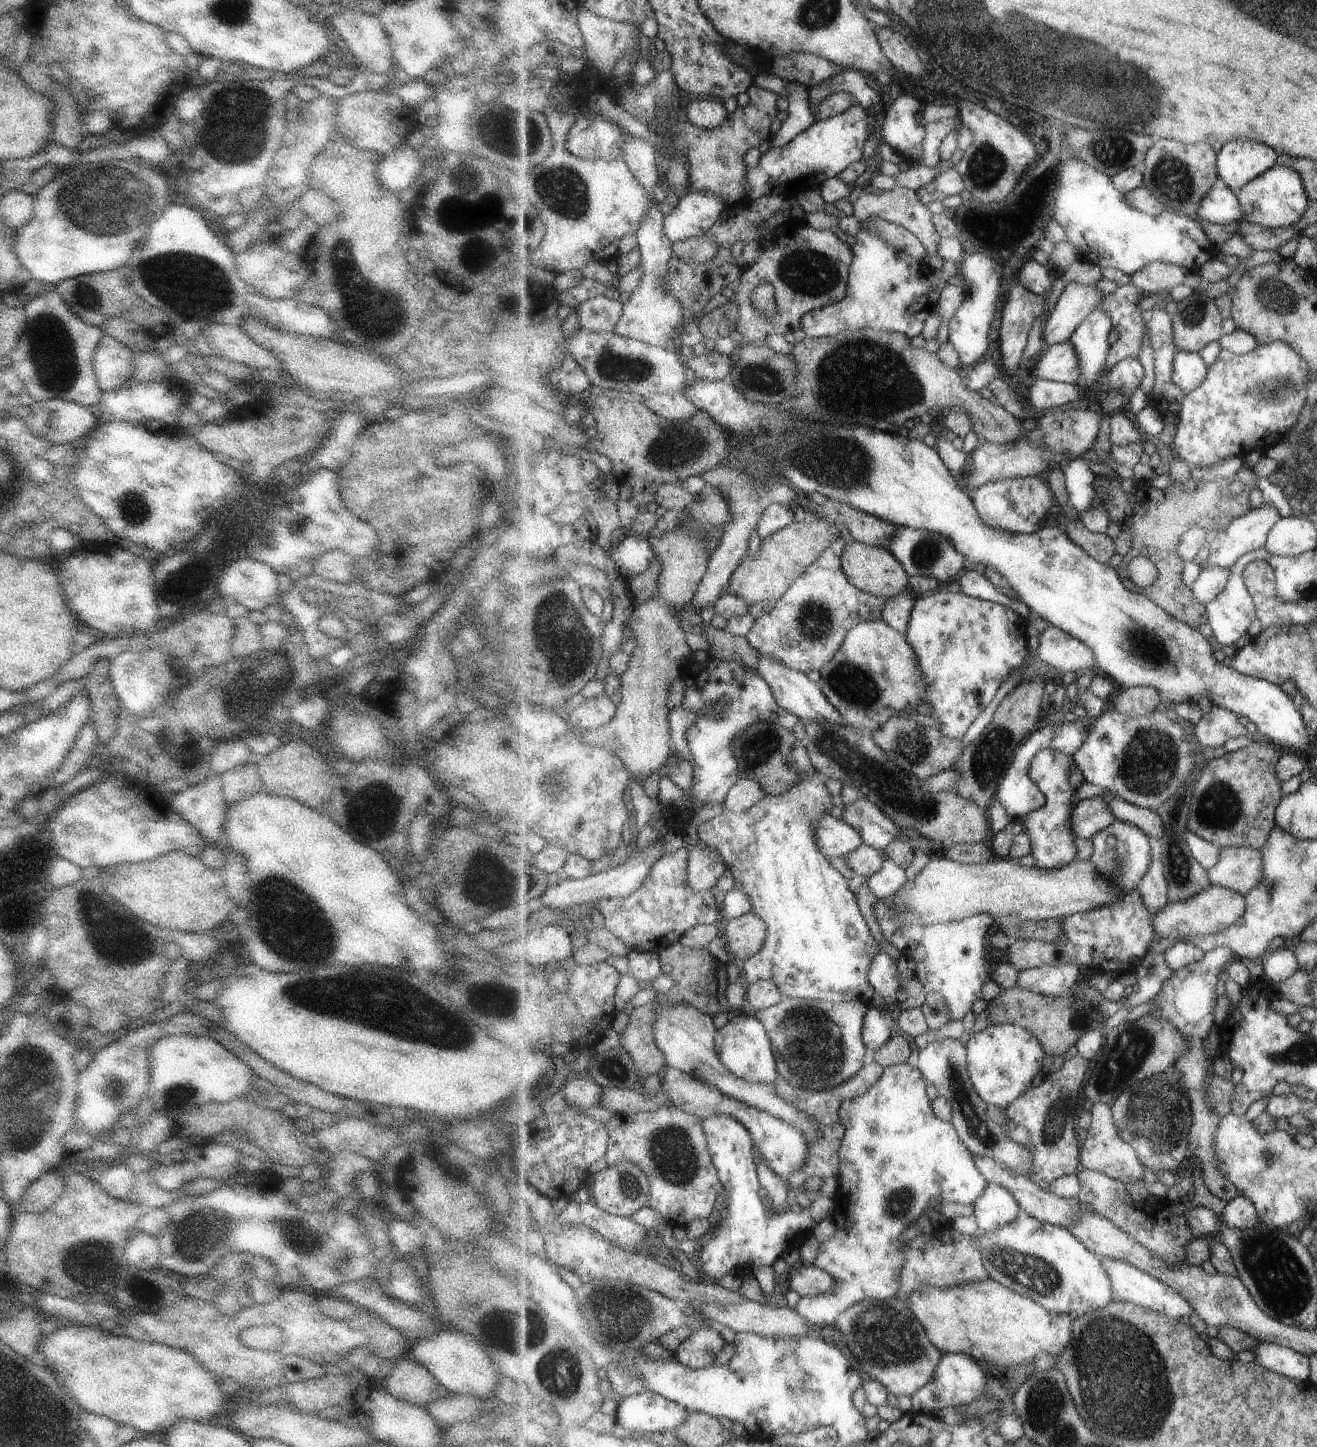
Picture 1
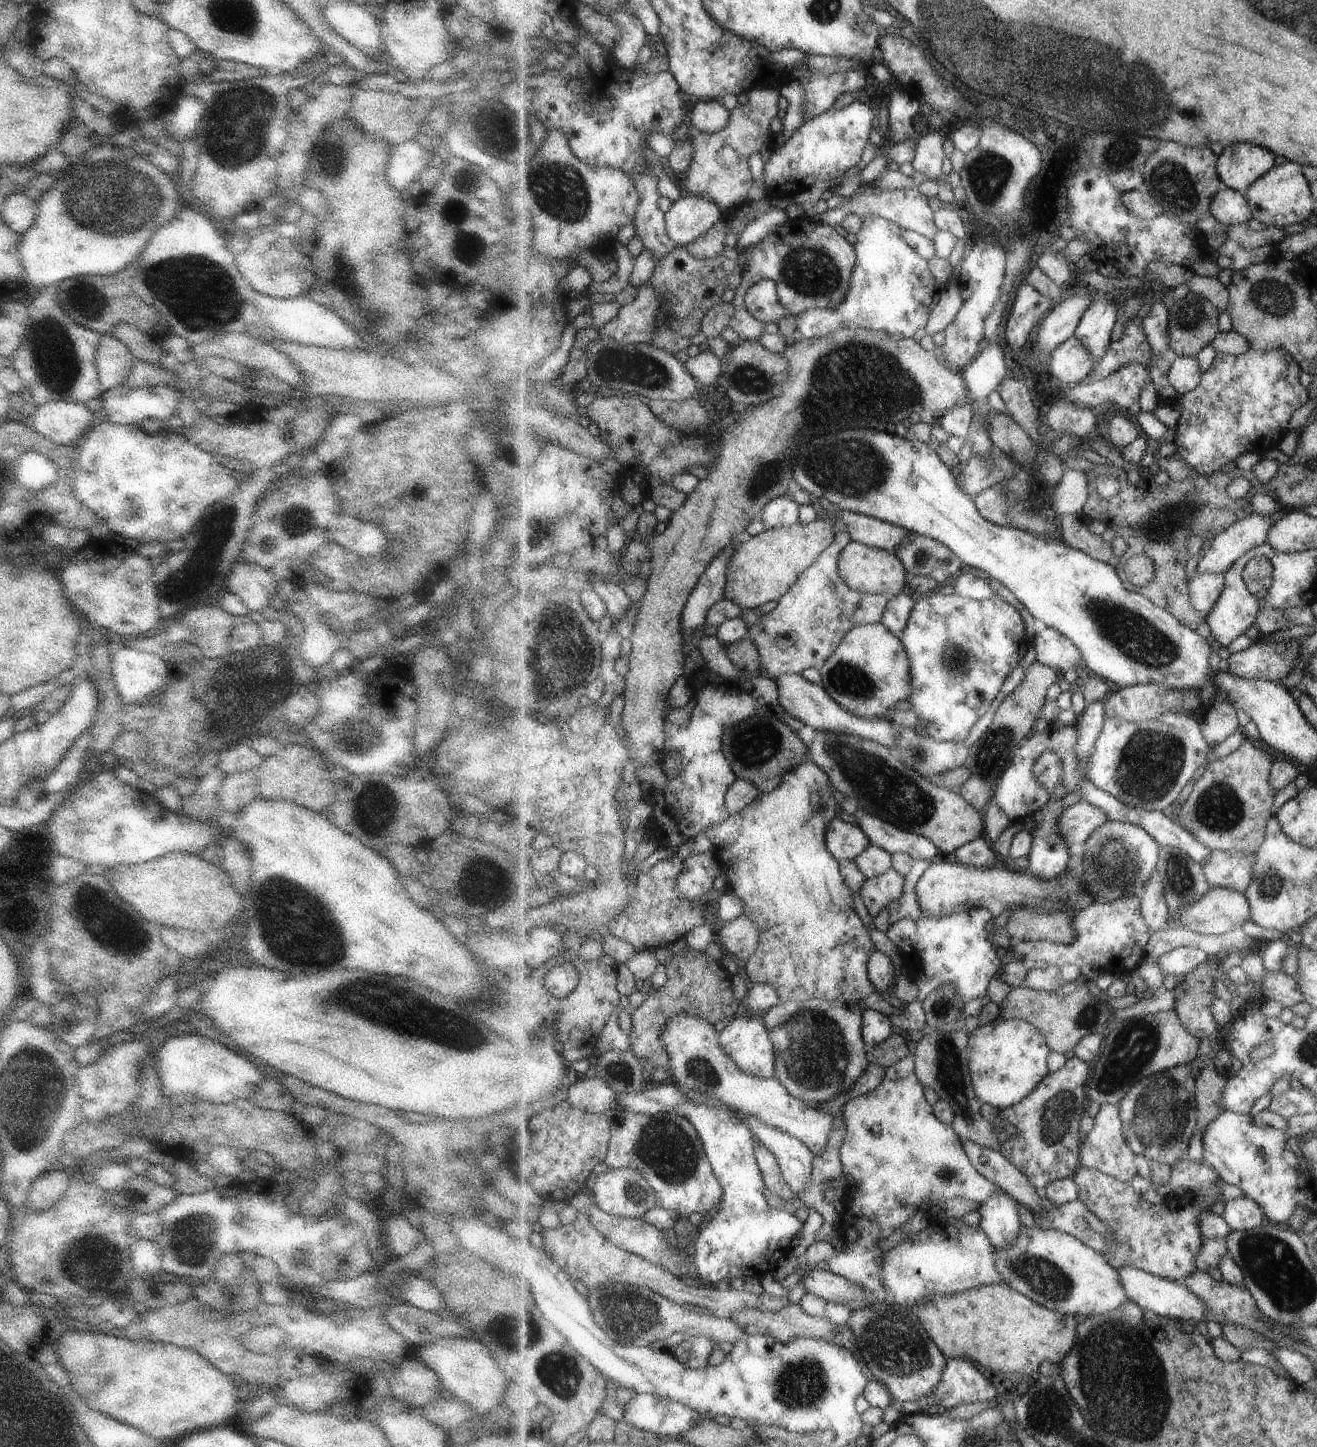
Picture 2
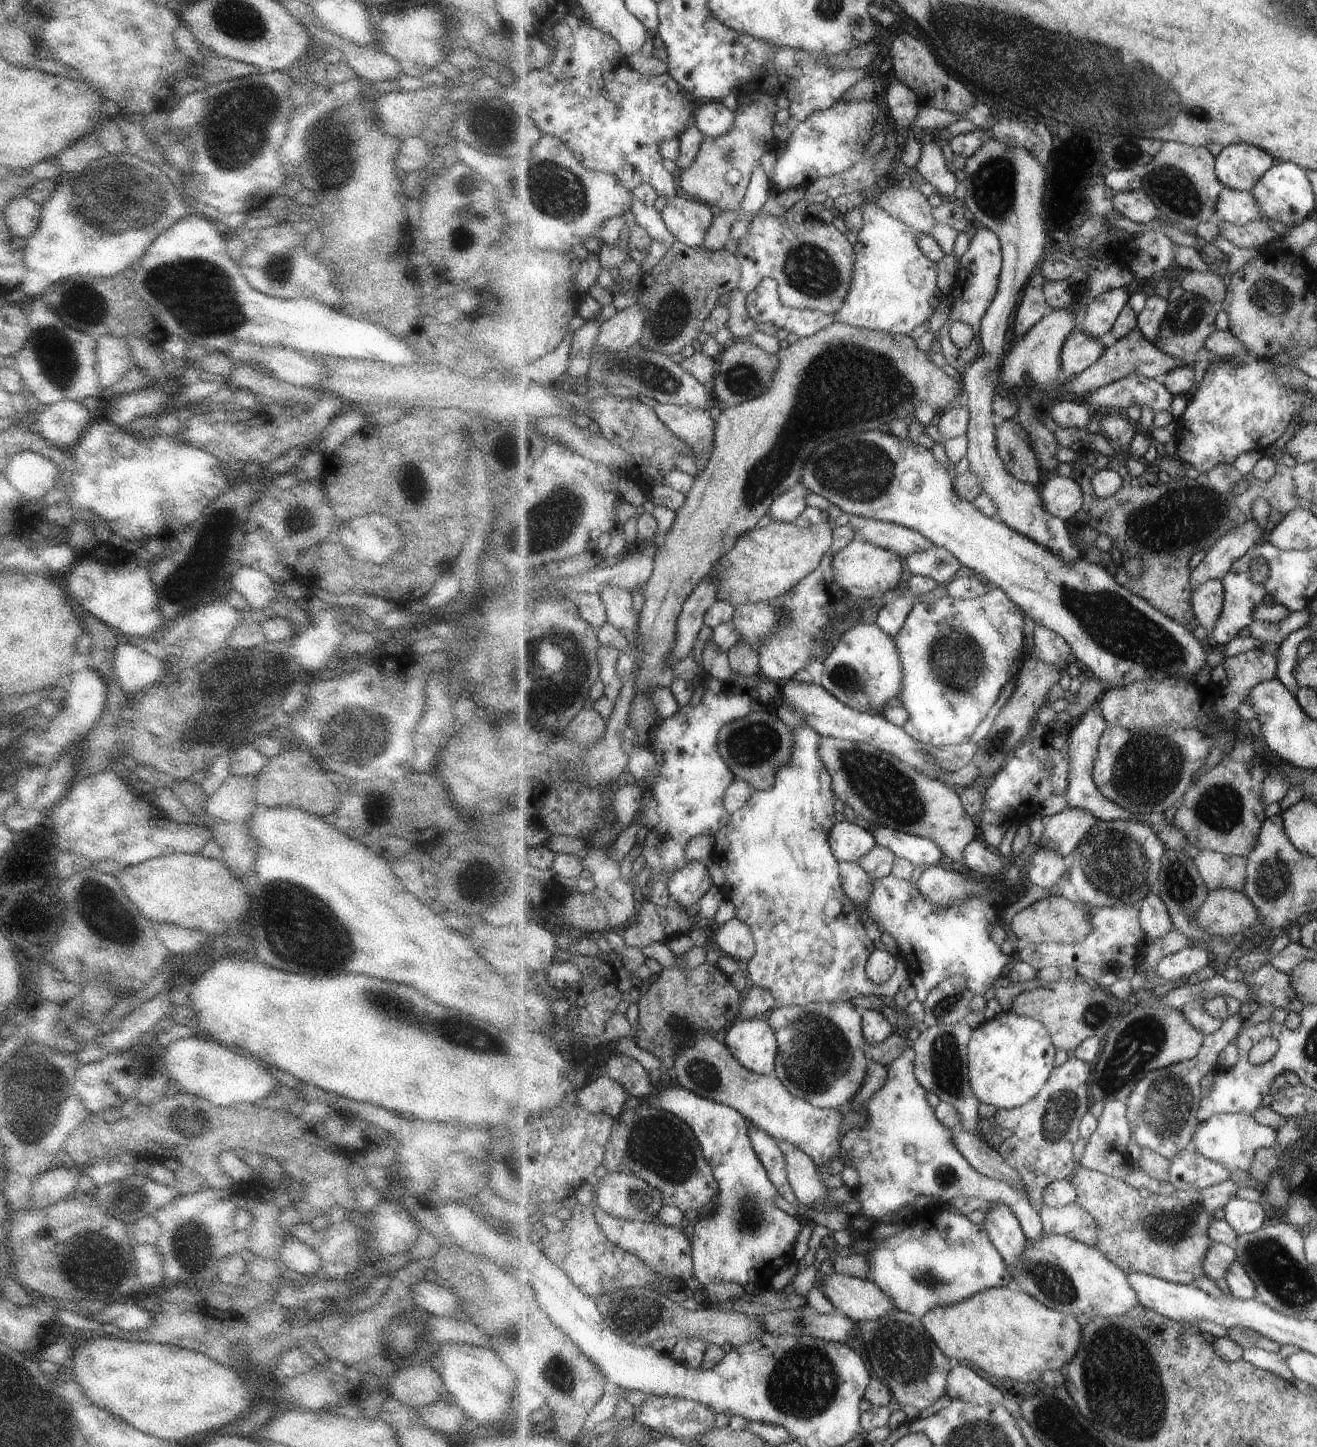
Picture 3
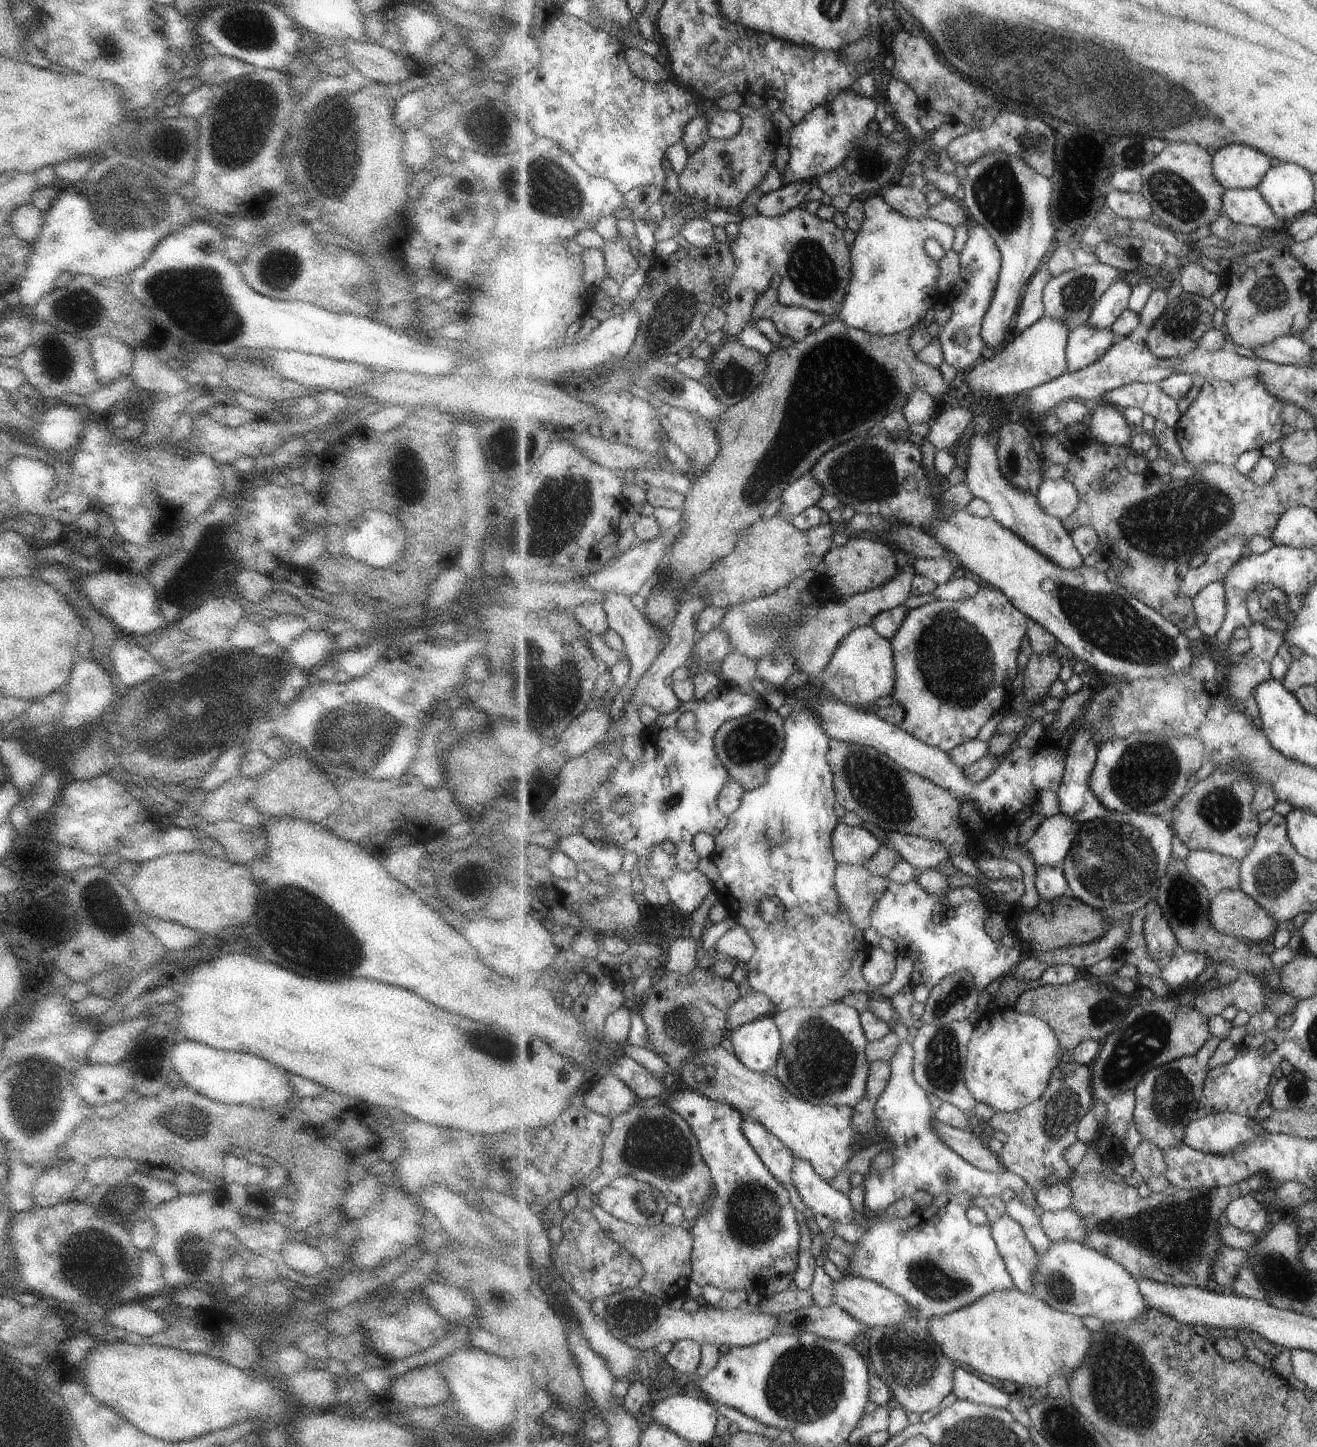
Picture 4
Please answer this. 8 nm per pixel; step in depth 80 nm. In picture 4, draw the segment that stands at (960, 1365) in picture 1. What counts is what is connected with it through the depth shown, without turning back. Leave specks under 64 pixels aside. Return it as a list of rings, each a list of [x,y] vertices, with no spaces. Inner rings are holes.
[[[963,1368],[955,1369],[953,1393],[957,1399],[965,1399],[997,1408],[1007,1408],[1011,1402],[1009,1394]]]

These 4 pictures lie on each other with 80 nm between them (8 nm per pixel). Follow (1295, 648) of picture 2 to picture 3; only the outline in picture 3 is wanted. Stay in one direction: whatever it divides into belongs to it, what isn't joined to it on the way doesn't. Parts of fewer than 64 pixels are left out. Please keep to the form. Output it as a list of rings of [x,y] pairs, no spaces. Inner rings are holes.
[[[1257,647],[1253,651],[1237,656],[1229,656],[1223,662],[1228,684],[1220,690],[1218,712],[1221,718],[1221,728],[1225,732],[1237,718],[1239,709],[1245,705],[1249,692],[1260,683],[1275,679],[1277,676],[1277,654],[1267,654]]]

